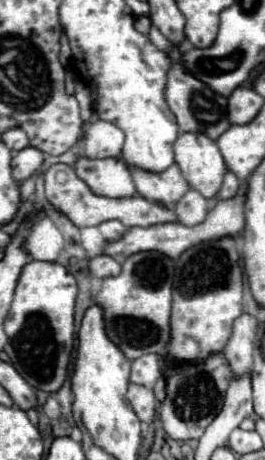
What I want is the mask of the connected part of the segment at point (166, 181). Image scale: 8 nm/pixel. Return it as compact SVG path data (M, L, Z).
M177 164L169 166L165 172L159 174L151 174L139 168L129 168L129 170L135 180L137 192L149 202L159 202L169 206L175 204L189 190L189 184L185 182Z

